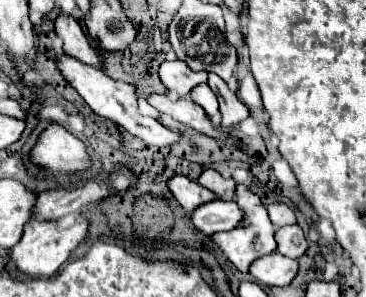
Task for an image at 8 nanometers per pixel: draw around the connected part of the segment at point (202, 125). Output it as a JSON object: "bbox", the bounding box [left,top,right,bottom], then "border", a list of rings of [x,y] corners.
{"bbox":[146,93,228,141],"border":[[[150,93],[150,95],[146,97],[146,101],[148,101],[154,109],[158,109],[160,113],[166,113],[166,115],[170,115],[172,119],[176,119],[176,121],[180,121],[180,123],[184,123],[184,125],[188,125],[188,127],[192,127],[192,129],[196,129],[196,131],[200,131],[200,133],[206,133],[206,135],[210,135],[210,137],[214,137],[214,139],[220,139],[220,141],[224,141],[224,139],[228,137],[228,133],[214,131],[210,119],[204,117],[204,111],[202,111],[194,101],[190,101],[190,99],[170,101],[166,95]]]}

